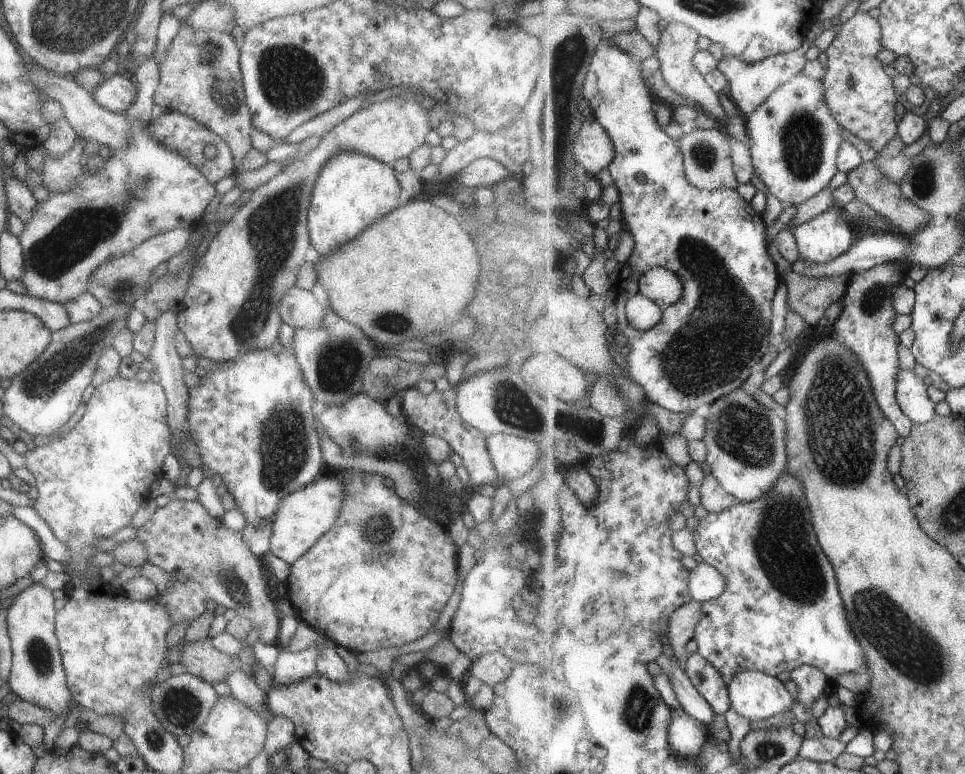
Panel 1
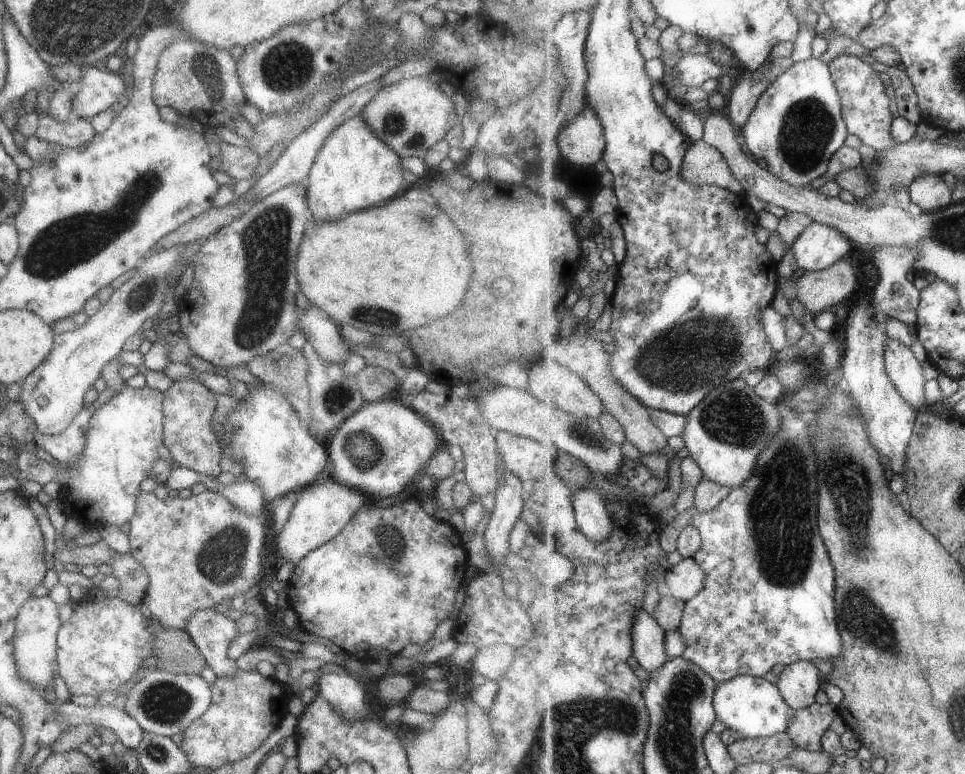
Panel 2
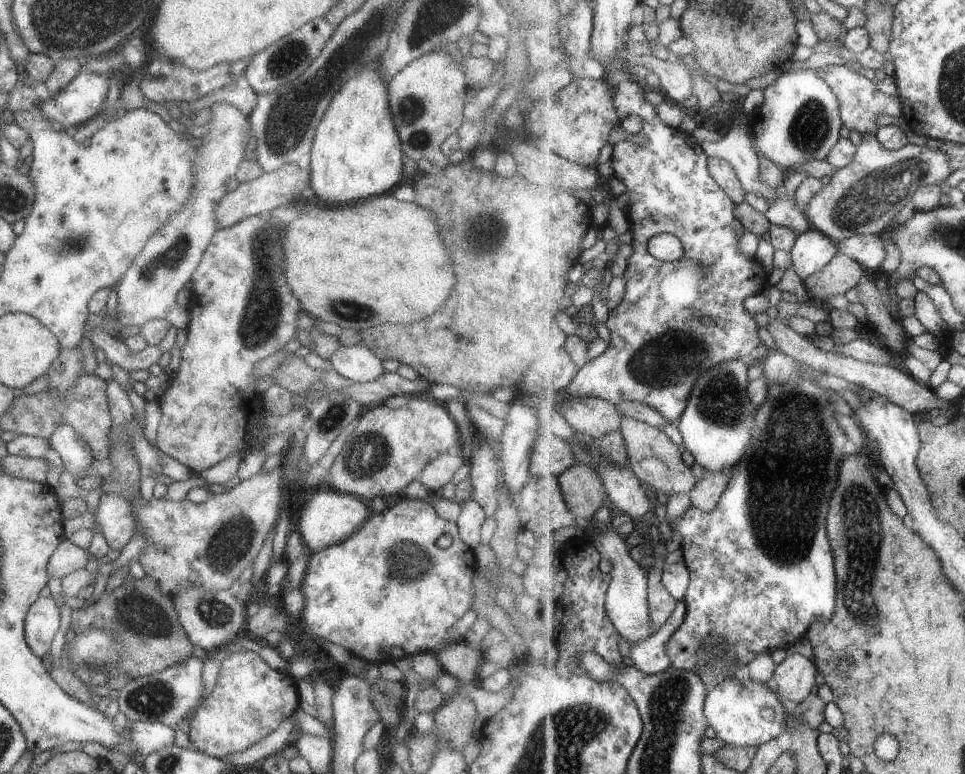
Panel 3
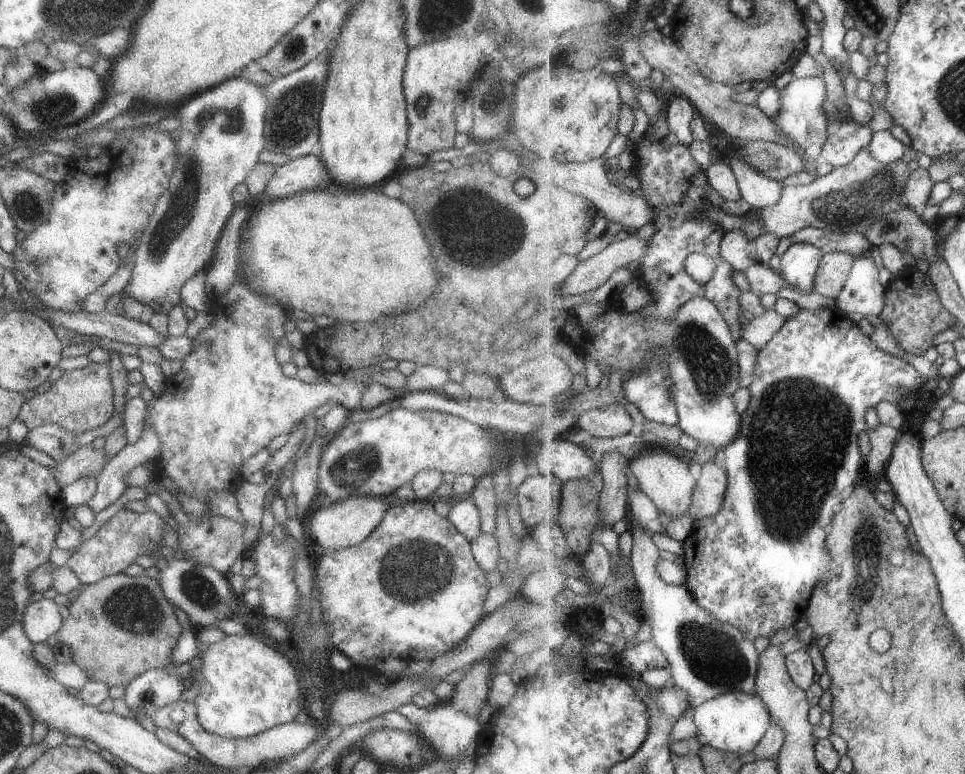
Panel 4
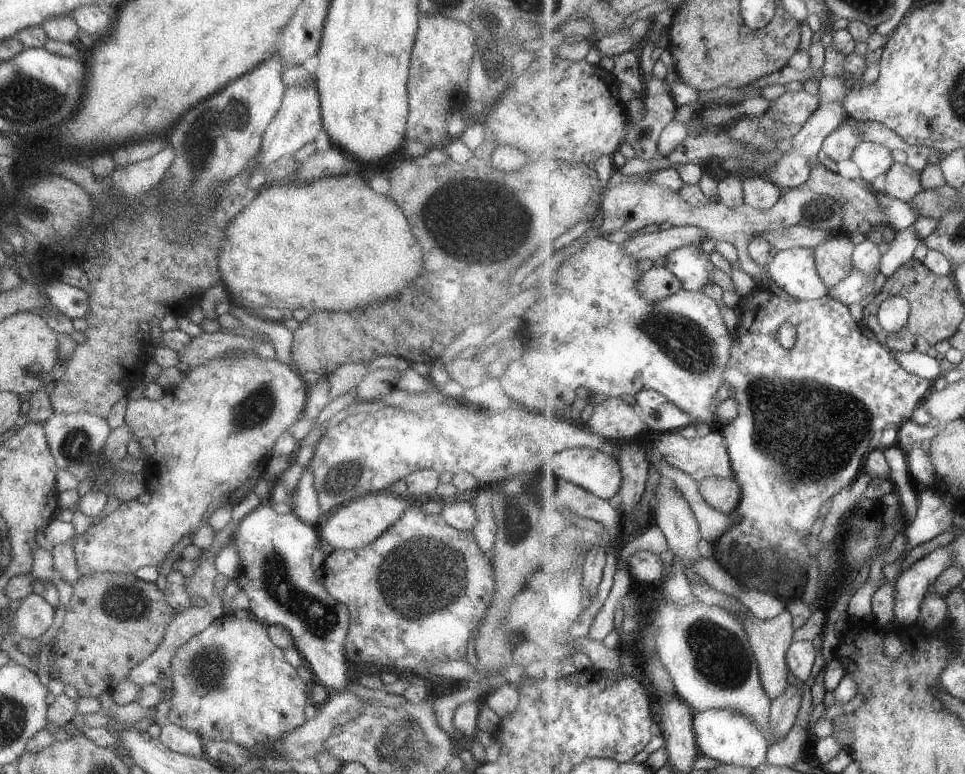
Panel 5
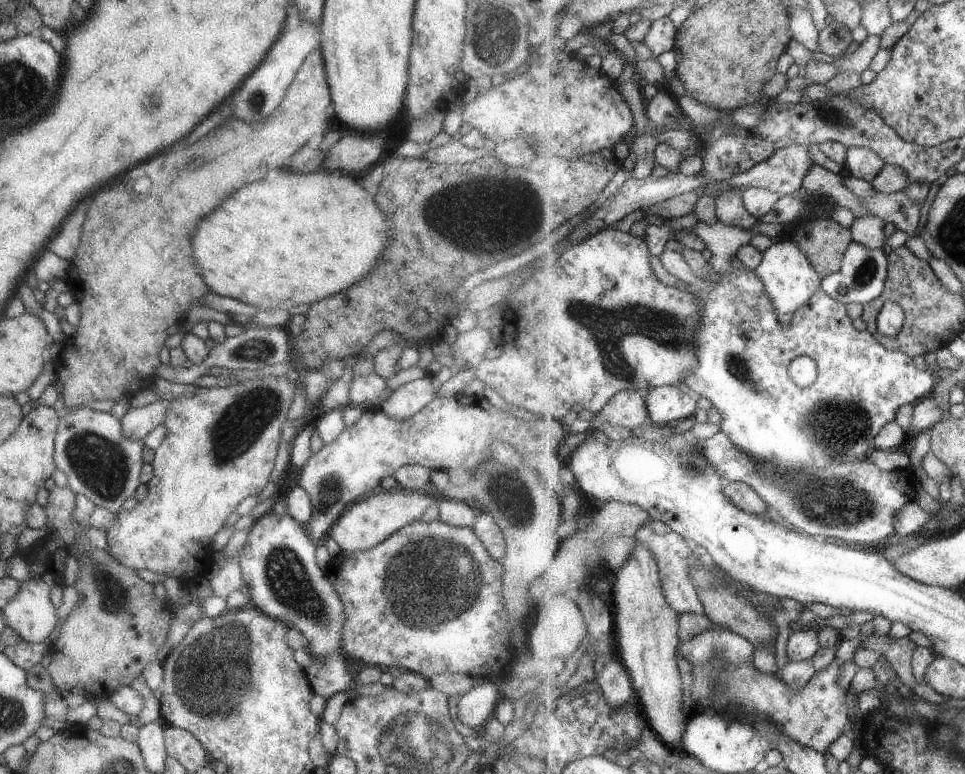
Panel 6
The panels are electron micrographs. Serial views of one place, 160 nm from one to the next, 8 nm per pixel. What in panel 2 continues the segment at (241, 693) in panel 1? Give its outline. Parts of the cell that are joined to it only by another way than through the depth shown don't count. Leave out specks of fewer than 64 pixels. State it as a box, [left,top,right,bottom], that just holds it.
[184,607,238,677]

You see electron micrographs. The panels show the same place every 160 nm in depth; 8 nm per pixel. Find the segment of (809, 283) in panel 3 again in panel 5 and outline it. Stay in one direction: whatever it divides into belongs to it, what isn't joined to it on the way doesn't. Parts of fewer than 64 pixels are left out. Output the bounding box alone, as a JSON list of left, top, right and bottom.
[815,232,856,286]

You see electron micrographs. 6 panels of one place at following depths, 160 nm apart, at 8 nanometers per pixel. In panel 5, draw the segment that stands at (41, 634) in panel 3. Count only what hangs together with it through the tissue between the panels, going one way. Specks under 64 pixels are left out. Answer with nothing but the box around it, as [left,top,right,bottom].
[13,592,55,639]

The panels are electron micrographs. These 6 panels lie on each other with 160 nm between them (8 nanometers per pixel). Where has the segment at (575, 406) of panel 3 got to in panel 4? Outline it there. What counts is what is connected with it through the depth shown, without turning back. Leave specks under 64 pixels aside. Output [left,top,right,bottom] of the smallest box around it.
[576,404,638,438]

